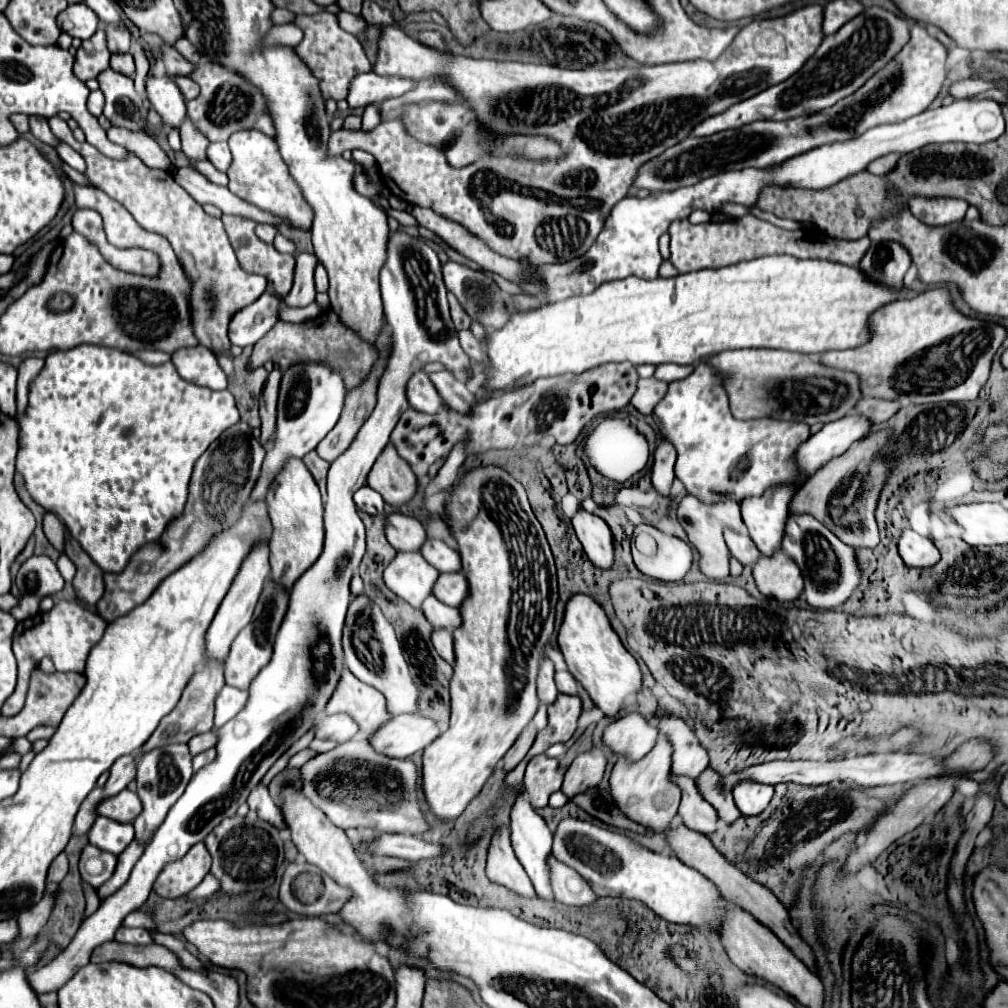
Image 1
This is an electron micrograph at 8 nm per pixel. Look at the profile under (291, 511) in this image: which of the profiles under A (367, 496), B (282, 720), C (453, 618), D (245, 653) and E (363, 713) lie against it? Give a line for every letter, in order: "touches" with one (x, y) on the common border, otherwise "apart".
A: apart
B: touches (322, 549)
C: apart
D: touches (279, 581)
E: apart

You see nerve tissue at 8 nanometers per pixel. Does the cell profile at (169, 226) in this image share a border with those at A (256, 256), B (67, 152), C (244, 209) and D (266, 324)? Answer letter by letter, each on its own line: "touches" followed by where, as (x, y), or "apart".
A: touches (236, 255)
B: touches (76, 152)
C: touches (184, 188)
D: touches (241, 311)

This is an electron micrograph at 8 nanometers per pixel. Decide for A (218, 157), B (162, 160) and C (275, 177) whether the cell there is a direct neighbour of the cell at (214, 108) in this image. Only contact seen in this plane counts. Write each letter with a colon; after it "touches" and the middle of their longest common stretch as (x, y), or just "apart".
A: touches (219, 142)
B: apart
C: touches (250, 129)

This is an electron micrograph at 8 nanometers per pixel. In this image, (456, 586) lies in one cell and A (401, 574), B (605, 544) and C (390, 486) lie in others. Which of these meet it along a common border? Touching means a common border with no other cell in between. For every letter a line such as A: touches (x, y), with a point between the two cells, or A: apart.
A: touches (434, 583)
B: apart
C: apart

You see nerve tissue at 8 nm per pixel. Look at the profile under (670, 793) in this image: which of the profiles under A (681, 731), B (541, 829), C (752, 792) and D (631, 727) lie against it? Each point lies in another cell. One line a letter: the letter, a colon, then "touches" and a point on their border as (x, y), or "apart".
A: touches (672, 747)
B: apart
C: apart
D: touches (645, 754)

